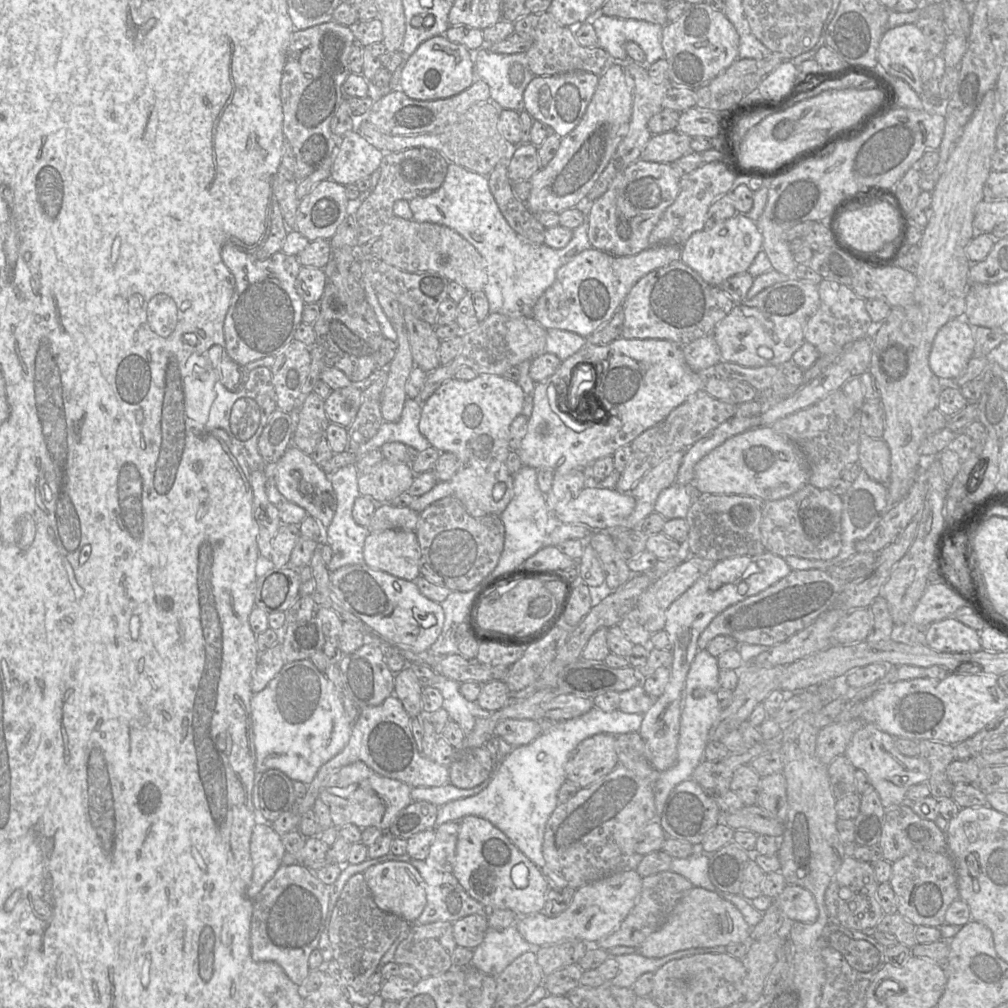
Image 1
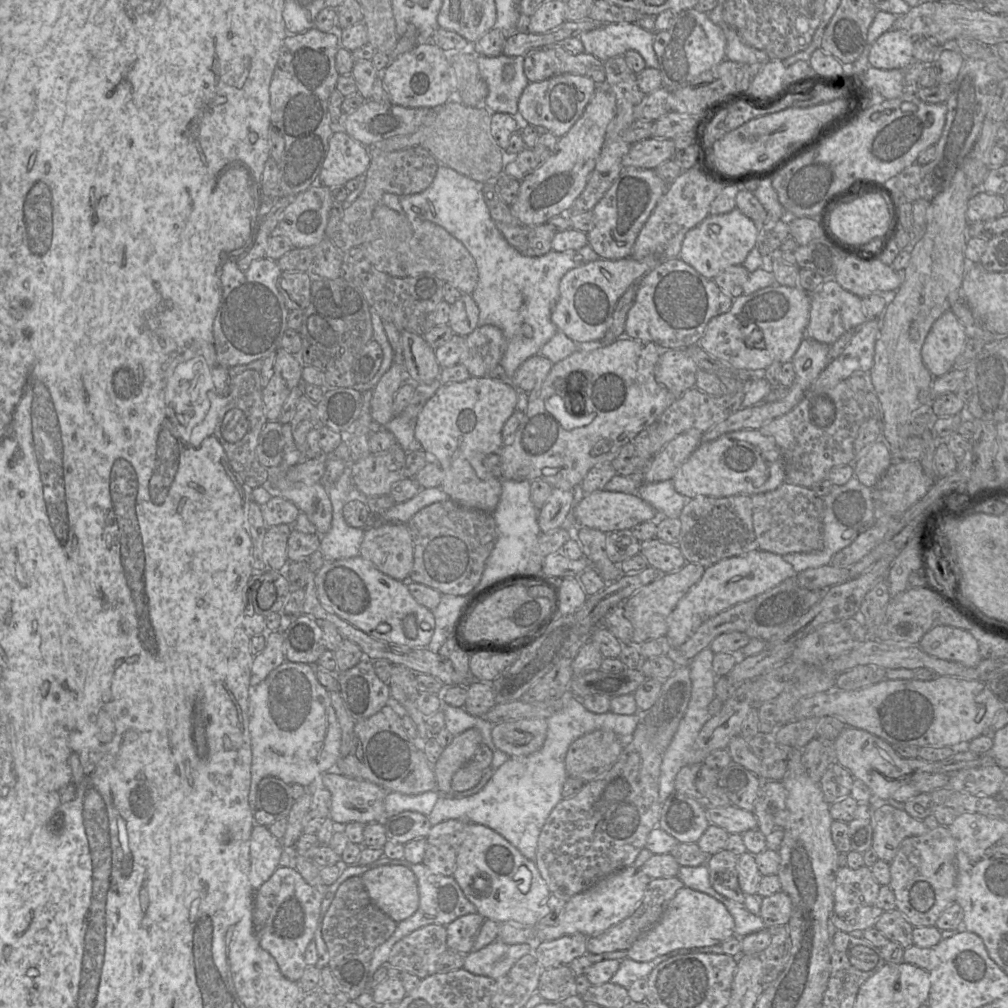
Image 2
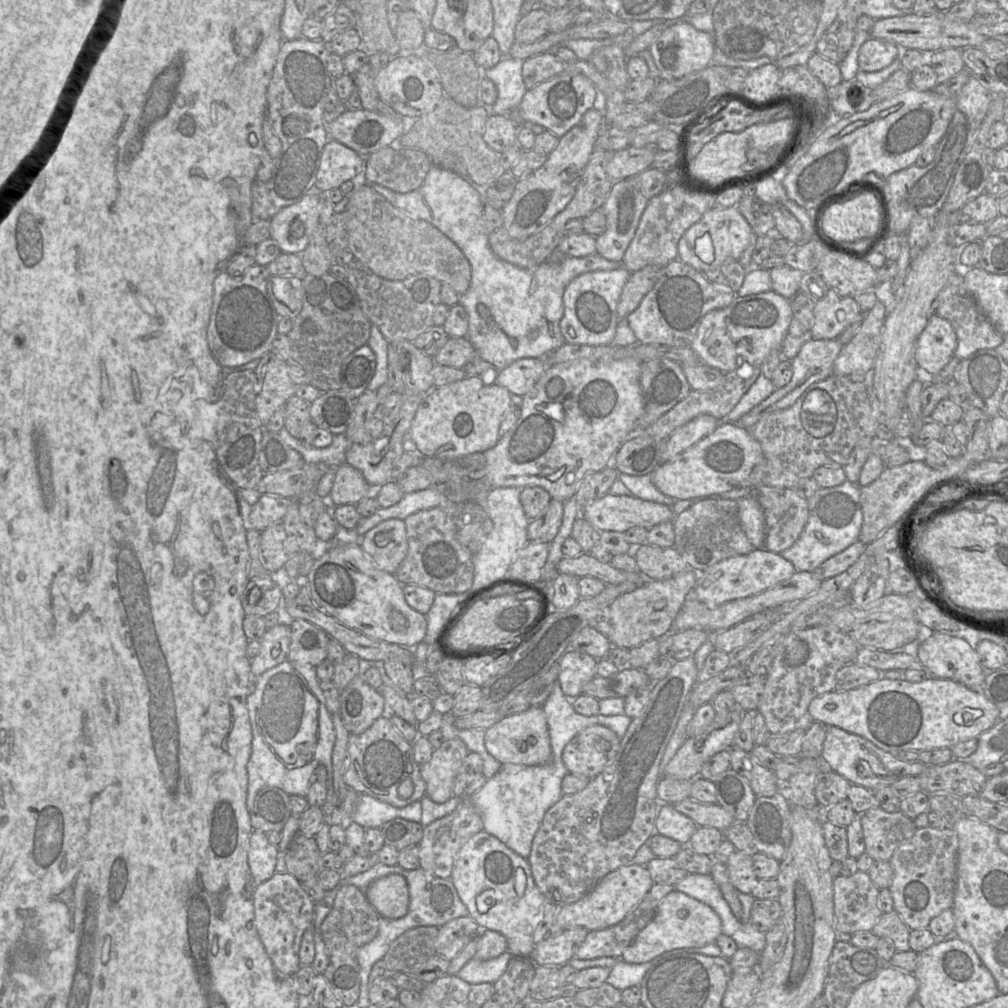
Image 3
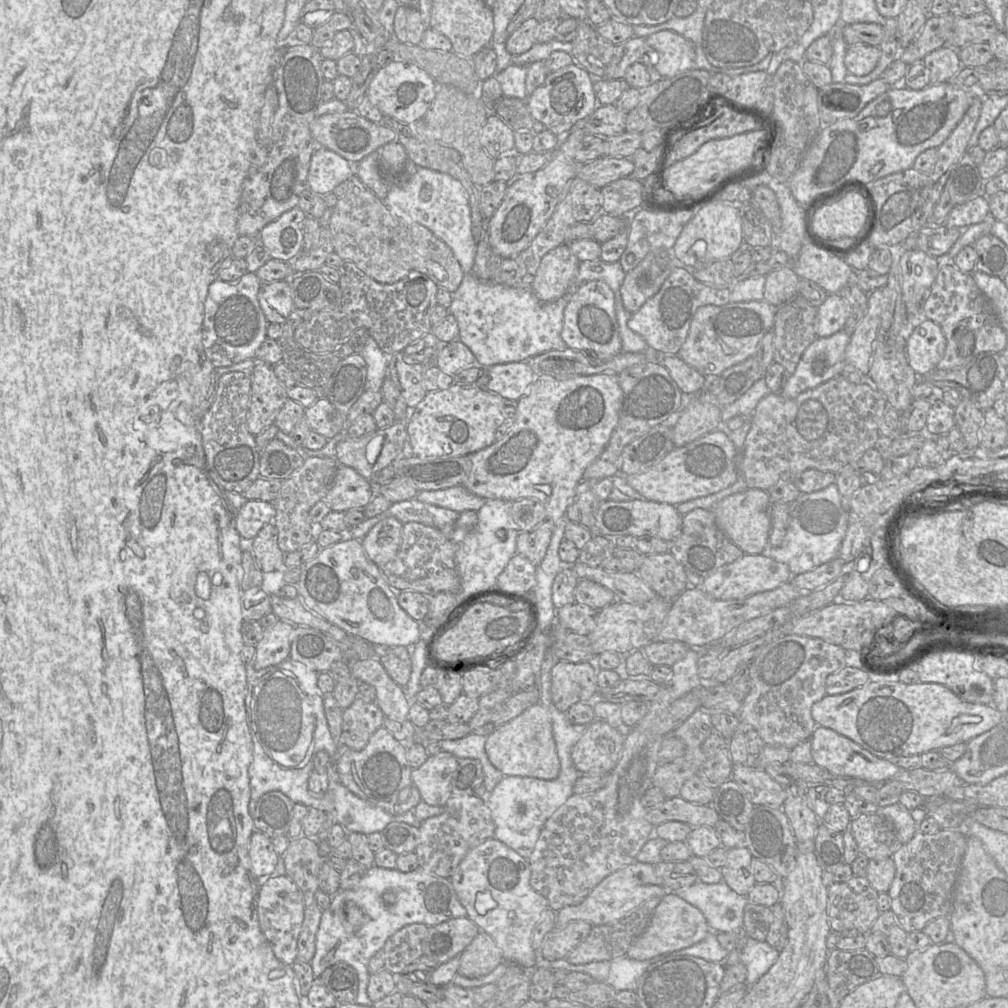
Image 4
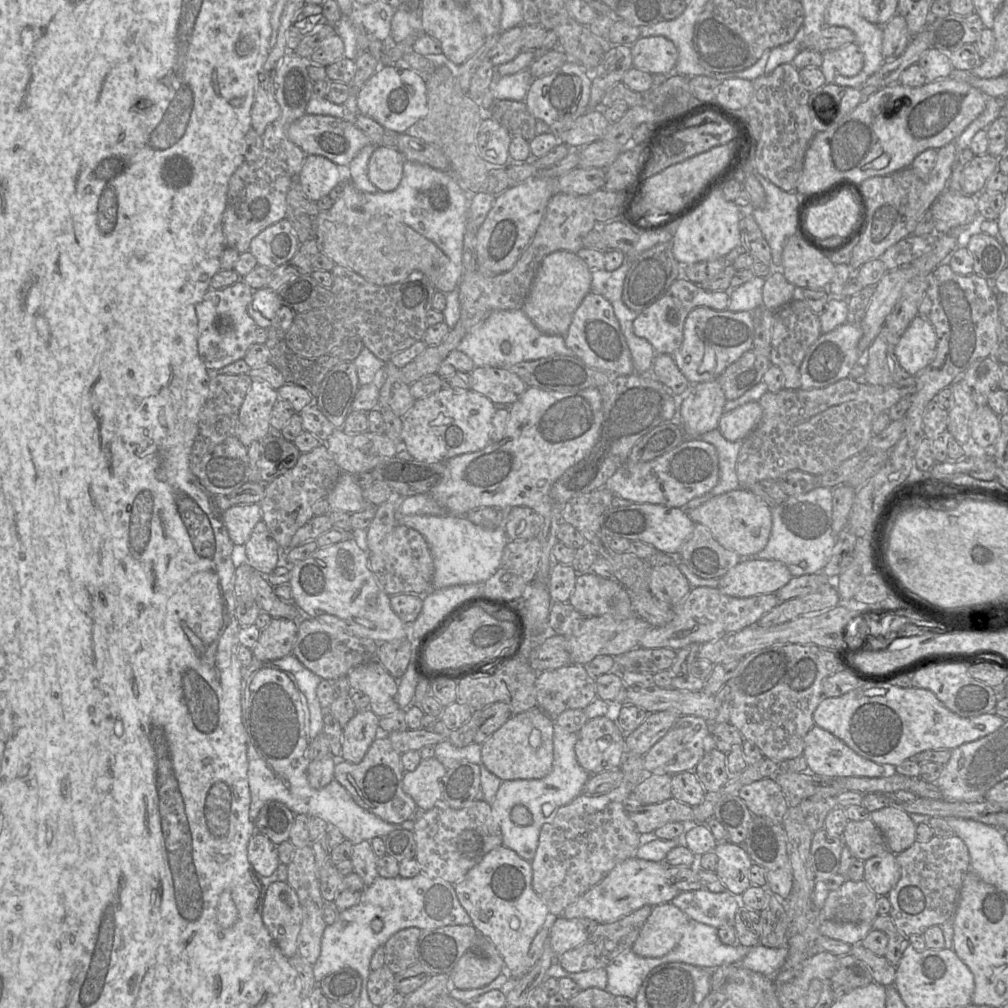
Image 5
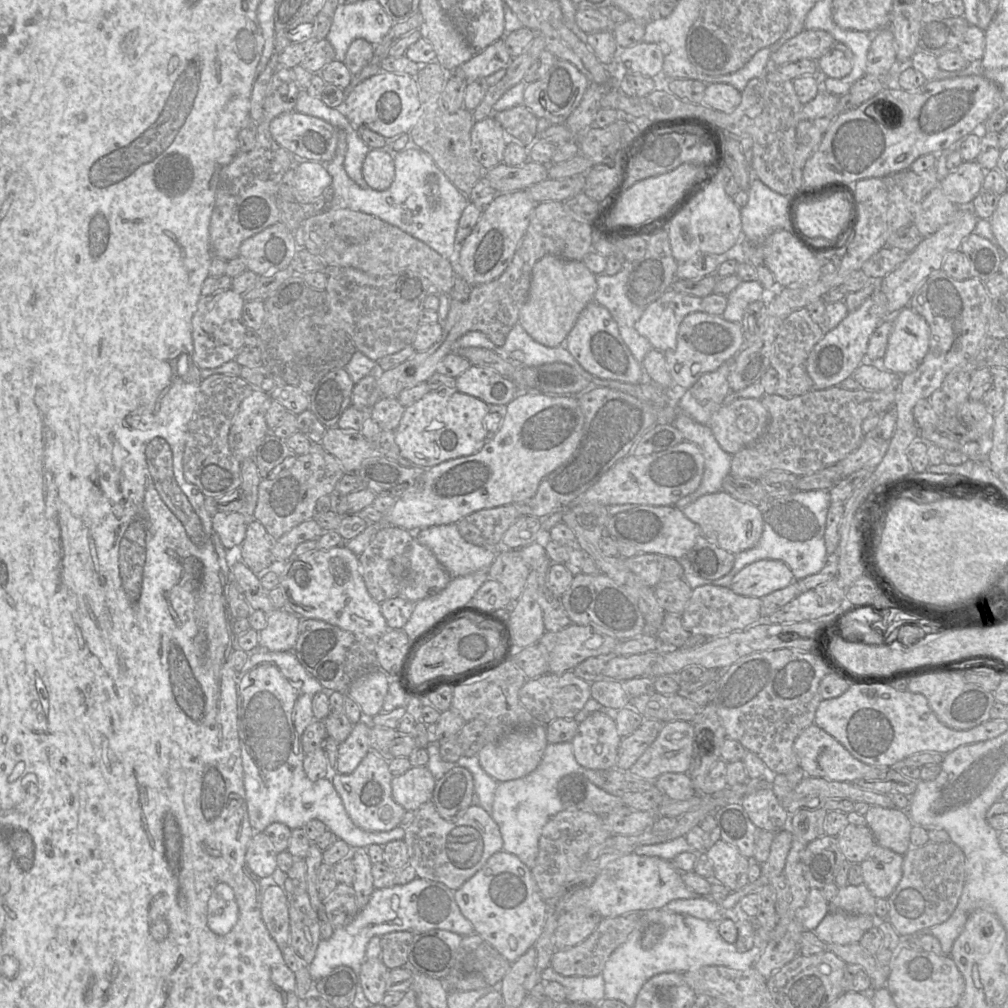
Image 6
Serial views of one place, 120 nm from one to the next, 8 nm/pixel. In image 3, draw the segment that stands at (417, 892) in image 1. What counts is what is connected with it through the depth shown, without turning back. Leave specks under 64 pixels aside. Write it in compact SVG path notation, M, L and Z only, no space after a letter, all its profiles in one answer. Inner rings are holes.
M390 874L377 879L367 888L365 896L383 918L399 919L408 912L409 889L402 875Z

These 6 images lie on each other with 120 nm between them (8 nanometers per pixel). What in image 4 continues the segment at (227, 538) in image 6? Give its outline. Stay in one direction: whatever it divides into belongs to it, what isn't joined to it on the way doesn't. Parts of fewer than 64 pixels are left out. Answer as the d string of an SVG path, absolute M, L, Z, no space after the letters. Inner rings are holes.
M247 500L235 515L235 527L241 540L253 540L265 524L273 521L275 514L271 502Z

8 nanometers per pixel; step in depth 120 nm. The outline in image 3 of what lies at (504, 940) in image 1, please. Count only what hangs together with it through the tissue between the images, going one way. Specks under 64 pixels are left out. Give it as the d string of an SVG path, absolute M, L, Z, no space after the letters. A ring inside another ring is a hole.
M506 951L500 956L489 960L472 958L458 971L456 976L470 984L494 984L505 972L512 957Z

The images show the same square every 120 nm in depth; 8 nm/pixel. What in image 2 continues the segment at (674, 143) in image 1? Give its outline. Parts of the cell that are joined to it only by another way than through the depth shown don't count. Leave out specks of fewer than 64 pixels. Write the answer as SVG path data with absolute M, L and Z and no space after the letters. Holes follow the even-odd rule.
M647 138L630 146L629 152L623 157L623 167L633 166L643 169L655 169L661 163L670 160L676 152L672 139Z

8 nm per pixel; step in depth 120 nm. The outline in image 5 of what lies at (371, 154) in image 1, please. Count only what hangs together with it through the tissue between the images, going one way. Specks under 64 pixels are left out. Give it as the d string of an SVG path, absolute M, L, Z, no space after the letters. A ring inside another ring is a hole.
M306 155L298 175L298 183L306 197L314 202L341 184L338 166L321 155Z

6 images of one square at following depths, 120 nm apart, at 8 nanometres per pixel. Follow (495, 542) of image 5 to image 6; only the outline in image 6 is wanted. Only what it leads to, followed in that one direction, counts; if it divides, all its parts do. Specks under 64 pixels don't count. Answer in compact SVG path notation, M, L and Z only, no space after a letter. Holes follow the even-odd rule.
M457 523L431 526L414 533L428 547L451 577L488 570L498 548L485 548L467 542L459 533Z

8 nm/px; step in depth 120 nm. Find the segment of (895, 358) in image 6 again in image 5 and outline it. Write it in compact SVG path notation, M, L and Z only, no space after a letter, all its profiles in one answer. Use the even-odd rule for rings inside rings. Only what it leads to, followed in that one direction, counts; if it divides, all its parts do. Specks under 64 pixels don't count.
M917 315L900 336L894 349L900 366L910 375L921 373L933 360L937 336L933 325Z

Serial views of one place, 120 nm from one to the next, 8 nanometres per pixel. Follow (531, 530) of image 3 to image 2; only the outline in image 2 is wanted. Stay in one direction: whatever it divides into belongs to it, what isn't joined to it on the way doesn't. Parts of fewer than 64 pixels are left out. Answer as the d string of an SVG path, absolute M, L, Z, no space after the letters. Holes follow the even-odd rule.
M553 488L546 503L539 509L538 524L542 533L566 526L572 516L573 491Z

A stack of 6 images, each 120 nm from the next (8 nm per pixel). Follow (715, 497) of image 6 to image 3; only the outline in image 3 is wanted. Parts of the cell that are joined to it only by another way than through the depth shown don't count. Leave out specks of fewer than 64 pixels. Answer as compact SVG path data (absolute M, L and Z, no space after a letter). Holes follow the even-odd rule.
M753 495L737 500L742 528L755 549L762 548L765 542L765 518L763 510Z

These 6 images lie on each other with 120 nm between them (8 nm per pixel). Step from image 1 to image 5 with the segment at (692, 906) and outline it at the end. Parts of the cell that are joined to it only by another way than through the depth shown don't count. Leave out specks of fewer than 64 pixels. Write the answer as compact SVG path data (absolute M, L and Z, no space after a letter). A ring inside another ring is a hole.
M672 903L652 908L631 950L640 957L661 957L669 953L684 935L690 918Z

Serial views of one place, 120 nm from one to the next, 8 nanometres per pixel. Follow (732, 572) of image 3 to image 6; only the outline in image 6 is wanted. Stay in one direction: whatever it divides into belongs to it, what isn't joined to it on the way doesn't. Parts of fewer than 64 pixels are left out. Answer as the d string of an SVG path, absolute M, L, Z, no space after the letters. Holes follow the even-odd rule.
M758 560L740 570L730 589L742 596L763 598L794 581L790 568L780 560Z

